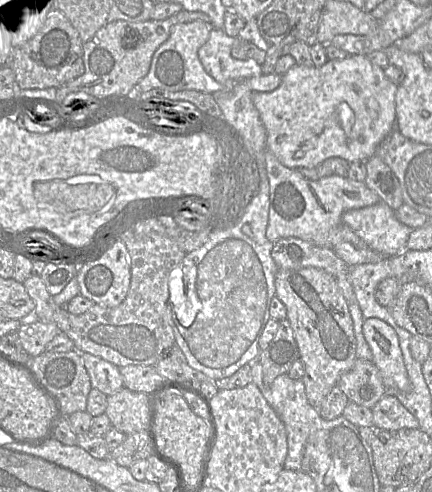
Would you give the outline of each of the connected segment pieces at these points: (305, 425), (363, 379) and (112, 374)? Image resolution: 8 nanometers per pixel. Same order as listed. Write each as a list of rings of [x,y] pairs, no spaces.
[[[259,361],[251,364],[252,383],[260,390],[268,404],[276,412],[283,422],[287,433],[288,452],[284,462],[285,470],[301,470],[304,448],[309,435],[309,423],[307,420],[307,410],[311,406],[308,402],[305,385],[303,381],[291,379],[288,374],[282,374],[276,377],[271,384],[265,384],[263,381],[262,365]]]
[[[357,359],[352,369],[341,375],[337,386],[350,402],[367,408],[372,408],[388,393],[374,363],[363,359]]]
[[[81,354],[91,387],[111,395],[124,387],[119,367],[91,354]]]

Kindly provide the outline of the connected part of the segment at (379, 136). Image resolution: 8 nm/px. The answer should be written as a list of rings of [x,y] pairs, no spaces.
[[[348,55],[344,59],[328,60],[321,67],[295,64],[282,75],[277,89],[252,92],[252,101],[266,129],[267,147],[279,162],[290,169],[313,168],[331,157],[340,157],[349,163],[372,157],[393,130],[397,88],[385,76],[384,69],[372,63],[367,55]]]

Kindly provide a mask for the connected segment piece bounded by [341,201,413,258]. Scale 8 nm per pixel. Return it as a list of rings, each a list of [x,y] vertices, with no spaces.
[[[386,203],[344,212],[342,223],[351,228],[379,257],[403,255],[413,229],[400,223]]]

